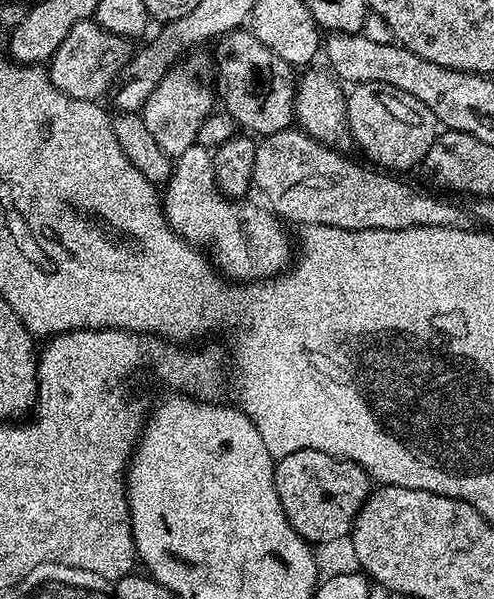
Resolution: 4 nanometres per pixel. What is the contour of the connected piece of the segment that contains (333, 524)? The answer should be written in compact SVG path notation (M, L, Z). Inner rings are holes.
M301 449L297 453L289 453L289 457L278 460L275 464L275 488L277 497L281 497L281 509L285 509L285 517L289 517L289 525L297 529L302 539L312 545L331 543L348 534L357 513L363 508L363 502L373 490L373 480L366 471L348 459L338 459L329 453L321 453L313 449Z

